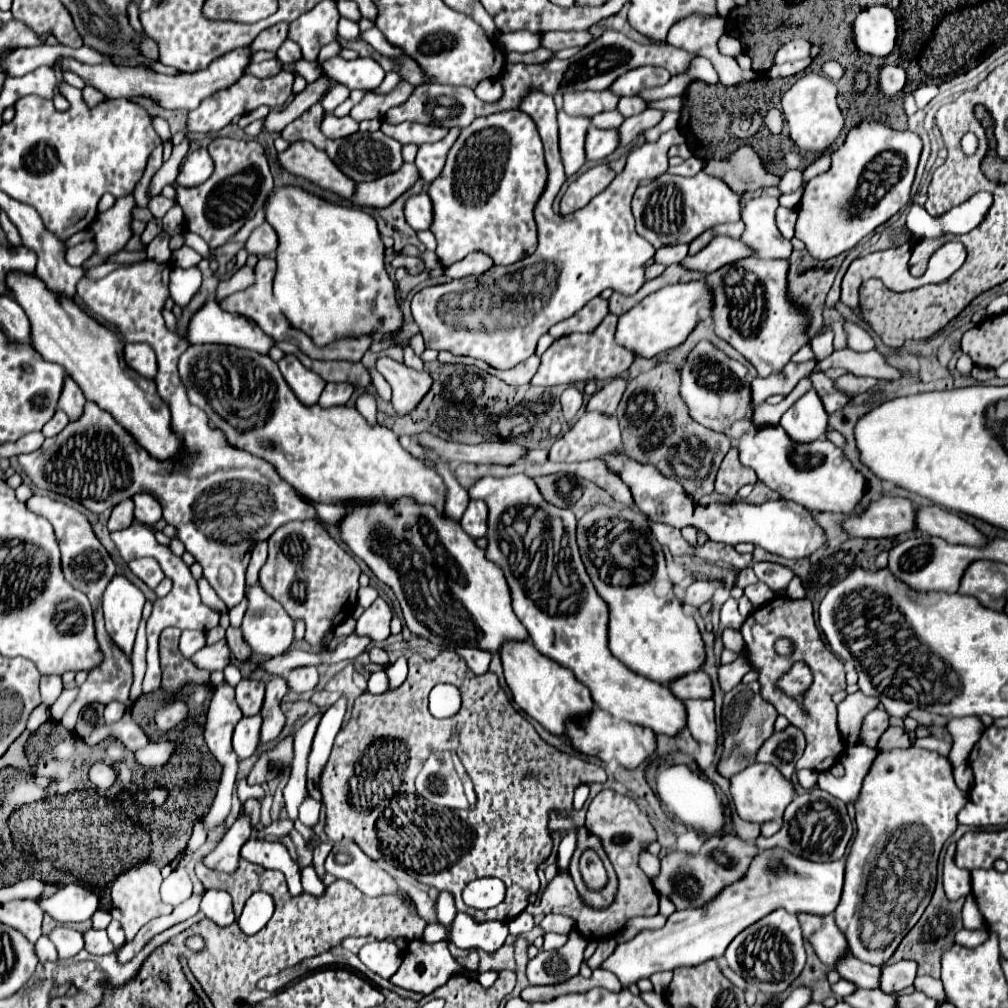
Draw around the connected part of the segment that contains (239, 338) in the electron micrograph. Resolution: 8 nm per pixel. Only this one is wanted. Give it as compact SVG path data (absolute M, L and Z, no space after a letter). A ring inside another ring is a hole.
M207 301L207 305L203 305L191 319L189 325L189 341L191 343L221 343L221 345L233 345L233 347L241 347L241 349L251 349L257 351L261 355L269 355L271 347L275 345L275 341L251 319L237 315L237 313L227 313L223 311L217 301Z

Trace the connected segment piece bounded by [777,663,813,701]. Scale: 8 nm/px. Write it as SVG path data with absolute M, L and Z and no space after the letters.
M795 663L795 665L791 667L791 671L785 673L785 675L779 679L777 685L779 685L787 695L791 695L791 697L795 697L797 701L801 701L803 691L811 685L811 681L813 681L813 677L811 677L809 667L807 667L805 663Z

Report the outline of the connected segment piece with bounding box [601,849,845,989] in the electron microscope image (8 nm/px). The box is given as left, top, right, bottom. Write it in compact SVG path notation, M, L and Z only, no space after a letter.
M767 849L753 859L753 865L749 867L747 877L741 879L737 885L731 885L729 889L725 889L725 893L721 893L721 897L717 897L717 901L711 901L709 905L705 905L701 909L675 911L663 929L641 931L631 941L617 943L611 957L607 961L603 961L601 967L613 971L617 975L617 979L621 981L623 989L627 989L629 985L635 985L639 979L649 979L657 971L667 971L667 969L675 969L681 965L693 967L693 965L705 963L707 959L721 957L725 953L727 945L735 939L735 935L739 935L743 929L757 923L765 915L773 913L775 909L785 909L793 915L813 913L813 915L821 915L821 917L833 913L841 901L843 881L845 881L845 859L831 861L831 863L813 863L813 861L805 861L799 857L789 857L789 853L785 853L781 849Z

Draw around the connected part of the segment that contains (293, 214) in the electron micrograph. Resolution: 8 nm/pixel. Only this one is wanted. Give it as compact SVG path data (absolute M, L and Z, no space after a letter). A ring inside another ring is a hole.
M277 187L267 199L267 223L277 229L277 275L273 295L289 323L311 337L317 347L327 347L337 339L379 333L389 337L403 329L403 311L397 301L395 283L385 271L385 247L375 219L361 211L323 201L297 187Z

